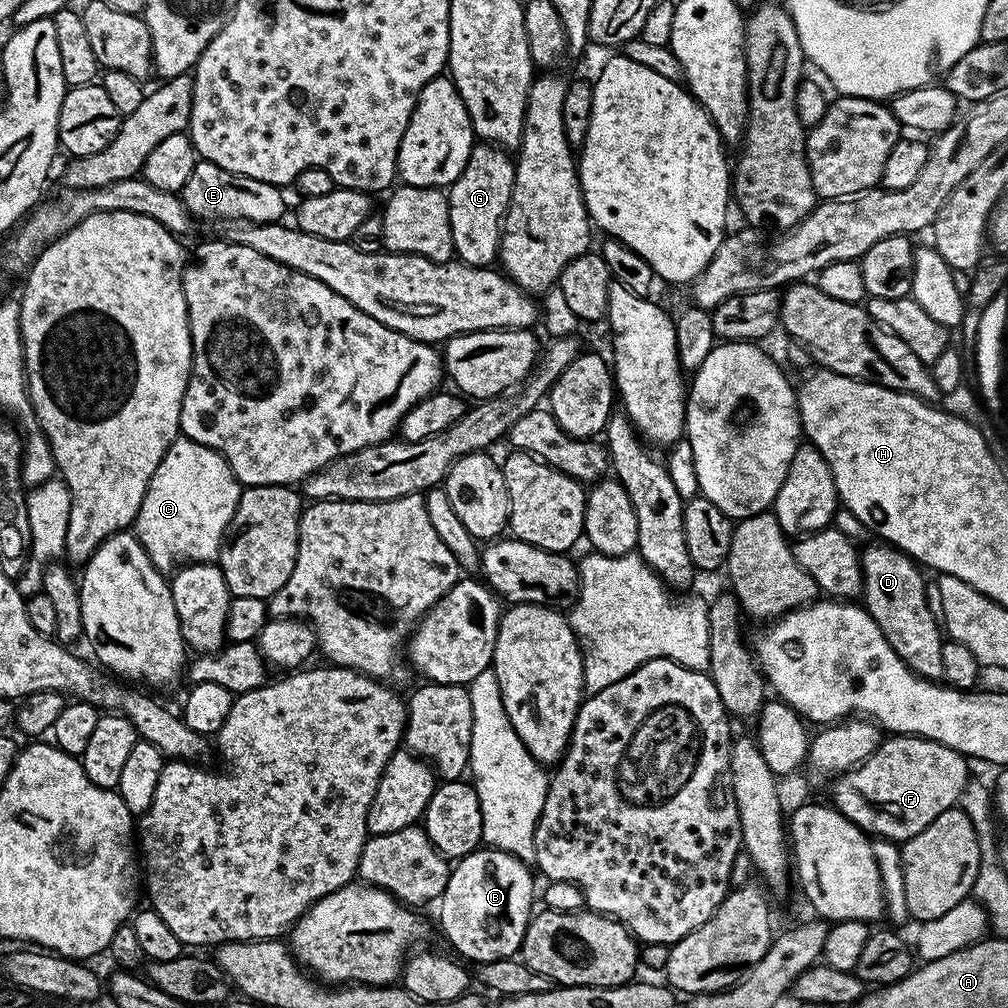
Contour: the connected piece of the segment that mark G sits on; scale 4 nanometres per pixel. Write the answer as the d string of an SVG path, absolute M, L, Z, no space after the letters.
M487 142L473 147L462 174L446 192L450 206L452 250L459 263L488 266L497 259L504 214L508 211L515 177L513 157L505 149Z

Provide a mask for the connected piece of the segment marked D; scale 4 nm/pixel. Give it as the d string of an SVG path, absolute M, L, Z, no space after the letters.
M876 542L873 548L863 549L860 552L860 565L864 575L863 607L868 609L874 622L878 622L894 654L898 654L898 658L902 658L902 662L917 676L926 680L943 681L942 646L945 637L938 619L927 604L925 573L908 553L884 542Z

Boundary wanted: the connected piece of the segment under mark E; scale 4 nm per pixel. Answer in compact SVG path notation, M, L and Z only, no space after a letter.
M200 160L194 166L194 174L186 182L182 199L188 215L200 220L228 220L250 224L274 224L284 212L284 196L279 187L254 178L230 174L208 160Z

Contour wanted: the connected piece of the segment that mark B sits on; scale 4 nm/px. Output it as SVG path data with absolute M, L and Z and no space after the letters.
M481 846L470 855L461 856L455 861L448 874L446 890L438 901L440 928L444 931L445 938L461 952L459 955L465 961L476 960L477 965L493 964L496 960L507 956L515 957L519 953L528 922L534 915L531 871L533 872L533 869L518 857L493 846Z

